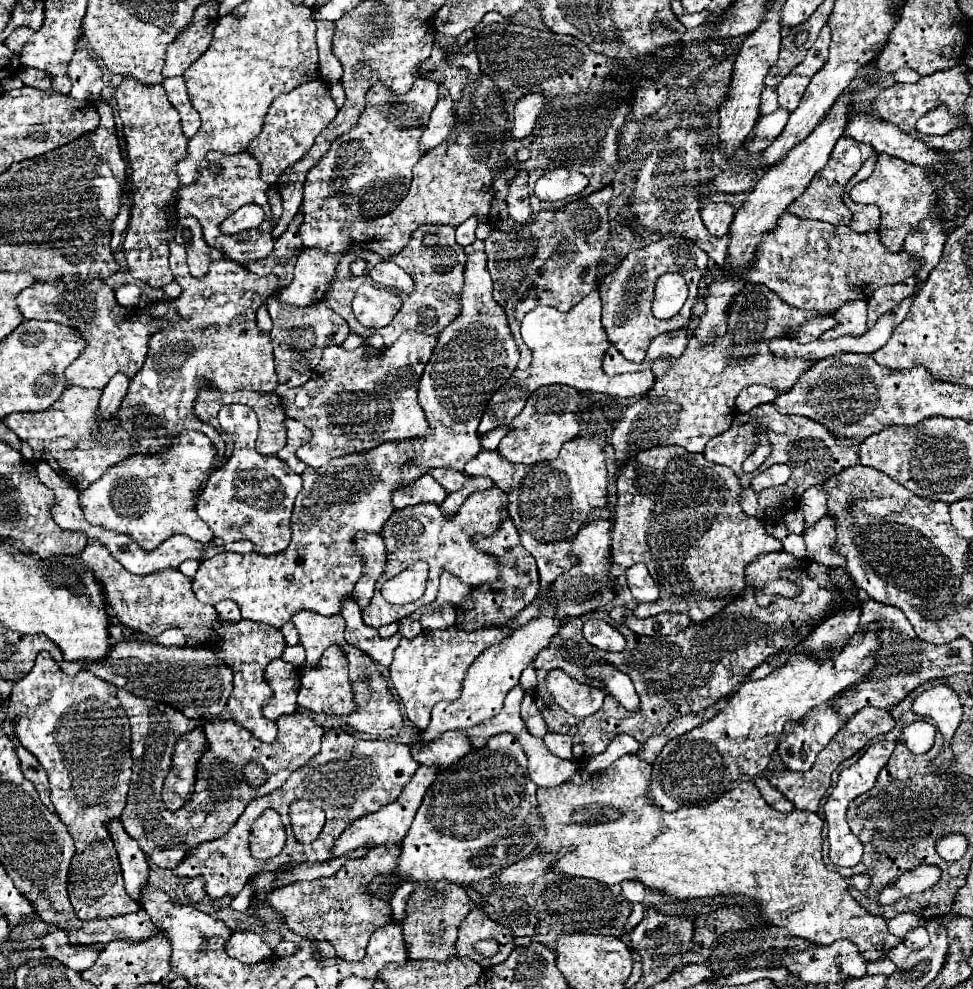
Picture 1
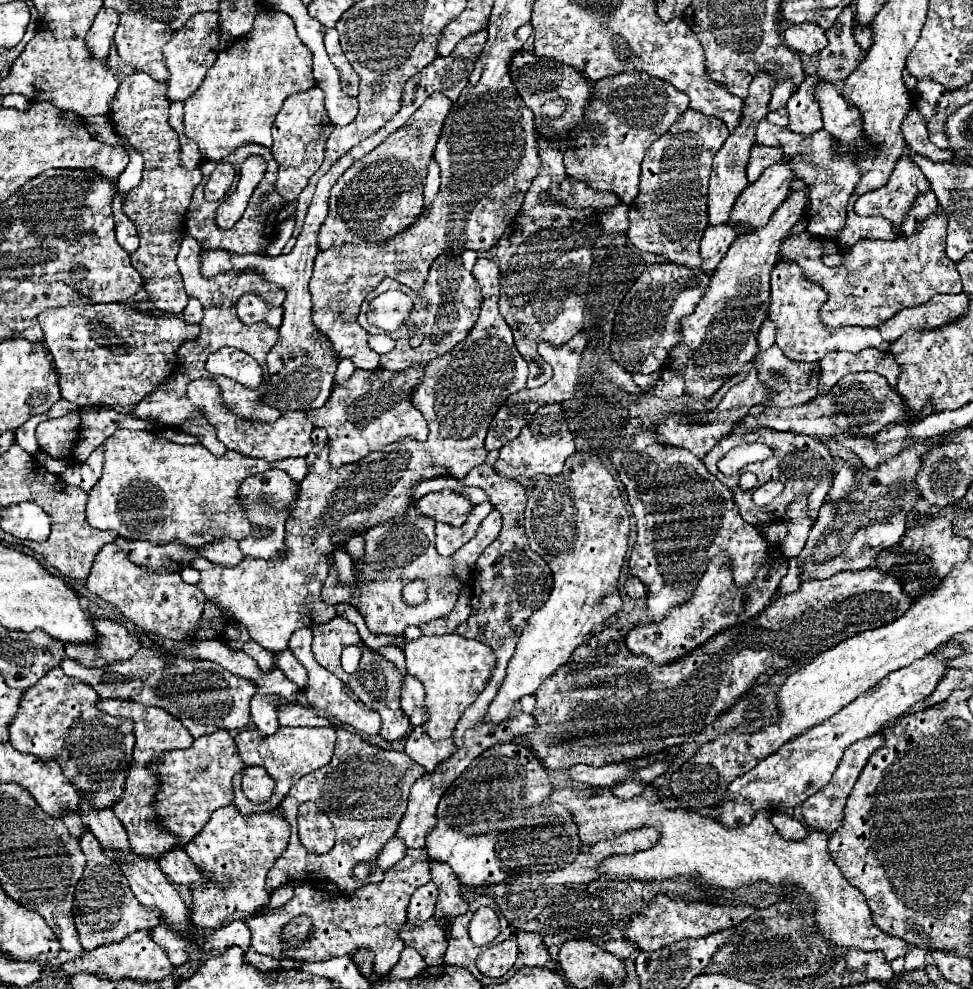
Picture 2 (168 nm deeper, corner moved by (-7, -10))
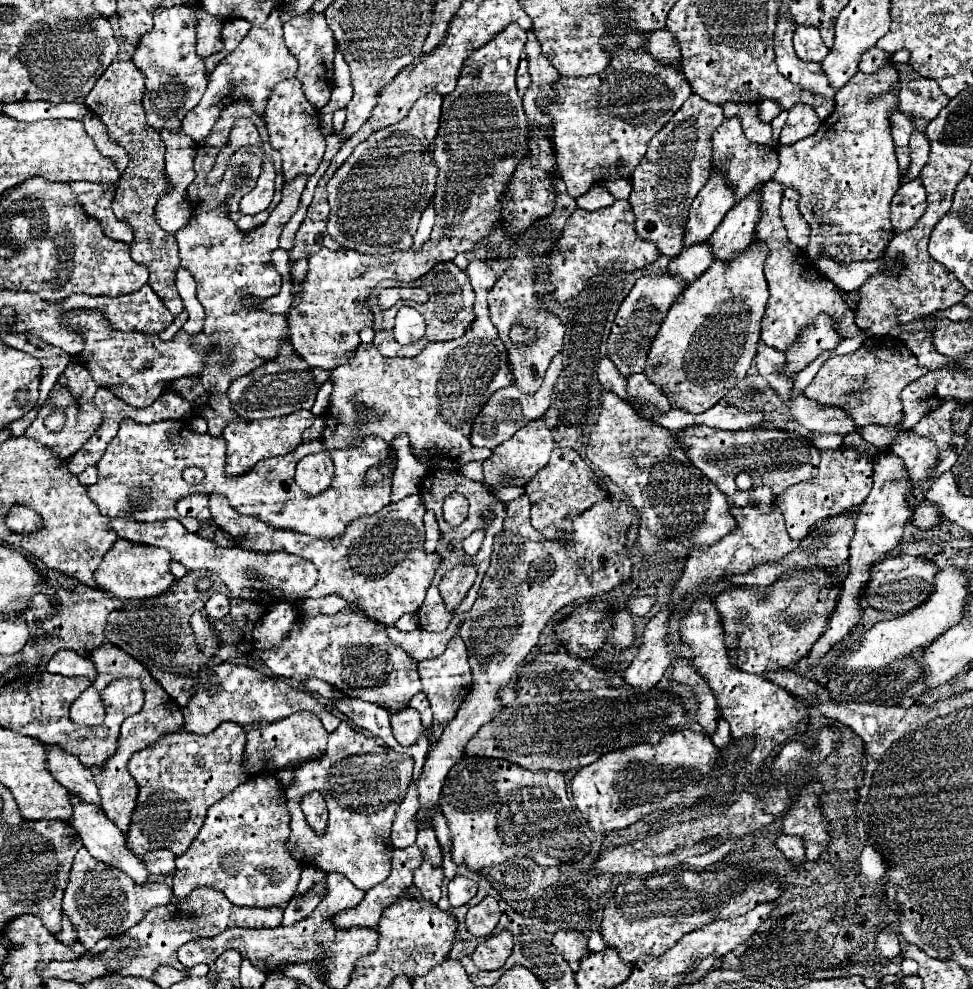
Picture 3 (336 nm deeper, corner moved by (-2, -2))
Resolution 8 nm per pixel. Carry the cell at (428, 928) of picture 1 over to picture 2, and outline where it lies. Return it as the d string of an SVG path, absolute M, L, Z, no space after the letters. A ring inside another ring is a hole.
M432 862L430 864L432 882L438 886L438 902L434 906L434 918L448 930L448 924L468 912L468 900L462 896L462 884L456 880L450 866Z

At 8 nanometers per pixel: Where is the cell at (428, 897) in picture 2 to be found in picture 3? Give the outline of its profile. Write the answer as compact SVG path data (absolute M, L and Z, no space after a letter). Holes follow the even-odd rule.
M423 862L419 870L415 870L415 884L421 890L425 900L439 902L441 898L441 882L443 882L443 866L435 868L433 864Z

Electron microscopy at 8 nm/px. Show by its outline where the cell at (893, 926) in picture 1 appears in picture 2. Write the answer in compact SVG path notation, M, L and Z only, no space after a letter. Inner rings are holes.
M910 946L904 960L906 960L906 968L908 970L916 970L916 968L922 968L926 964L926 954L928 954L928 948L920 948L920 946Z

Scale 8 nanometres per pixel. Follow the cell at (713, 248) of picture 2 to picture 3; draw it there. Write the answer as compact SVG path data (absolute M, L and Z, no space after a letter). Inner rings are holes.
M699 244L699 246L685 248L675 260L671 260L667 272L671 276L679 276L685 284L689 284L697 280L711 266L711 262L713 256L709 244Z

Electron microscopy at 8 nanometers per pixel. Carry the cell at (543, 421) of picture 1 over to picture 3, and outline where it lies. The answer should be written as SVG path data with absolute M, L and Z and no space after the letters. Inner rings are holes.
M533 420L519 432L515 432L513 438L499 444L491 458L483 462L483 482L489 486L525 486L527 480L531 480L547 462L555 448L553 434L545 426L543 420Z

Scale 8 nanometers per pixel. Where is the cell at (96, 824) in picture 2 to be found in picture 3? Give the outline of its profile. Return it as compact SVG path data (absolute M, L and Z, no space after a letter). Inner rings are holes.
M45 746L45 752L47 752L47 770L61 786L79 796L83 802L91 804L101 802L91 770L83 766L77 756L67 754L59 746Z

